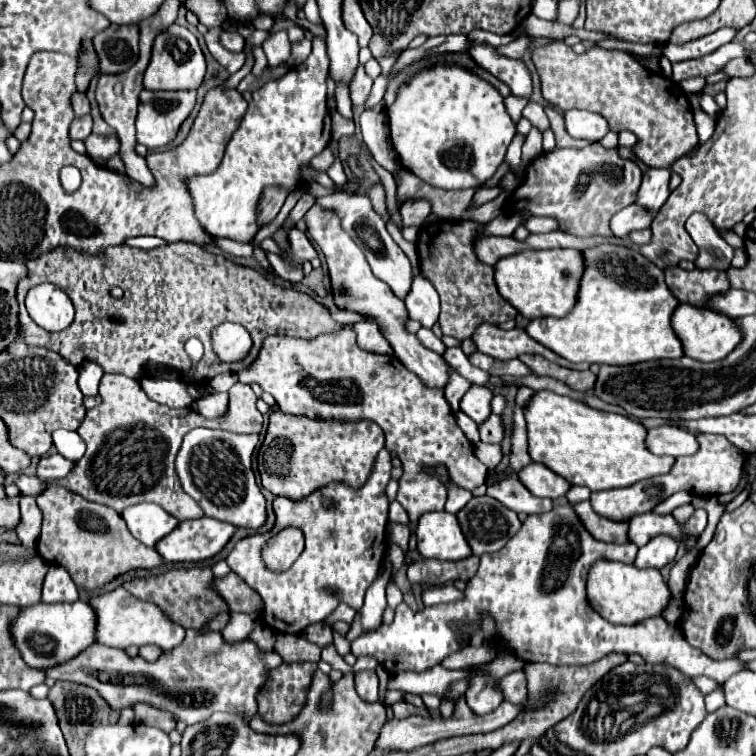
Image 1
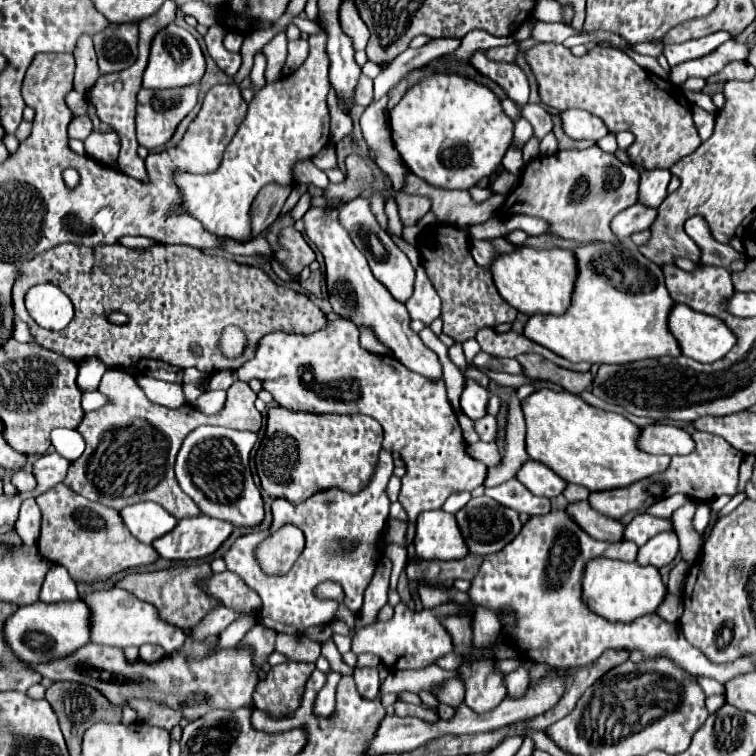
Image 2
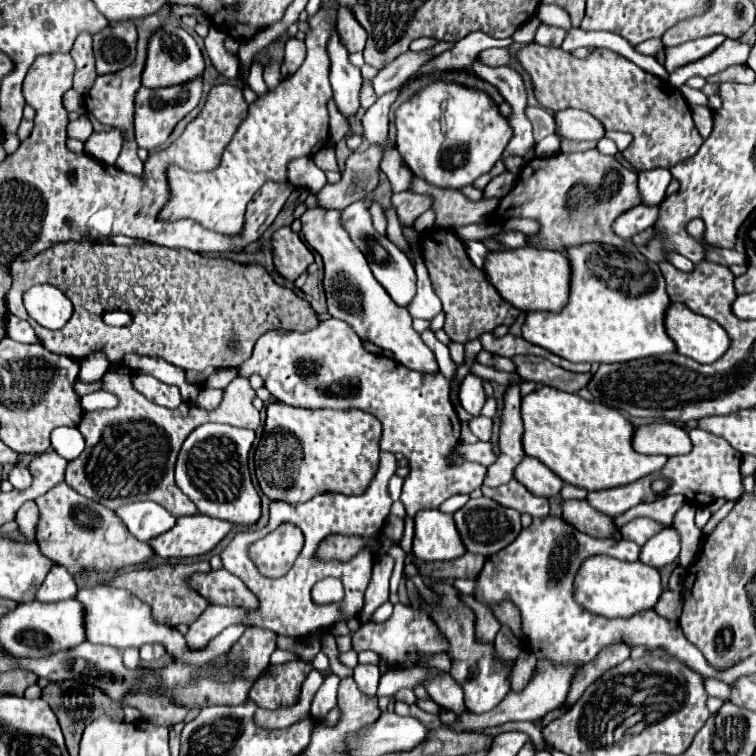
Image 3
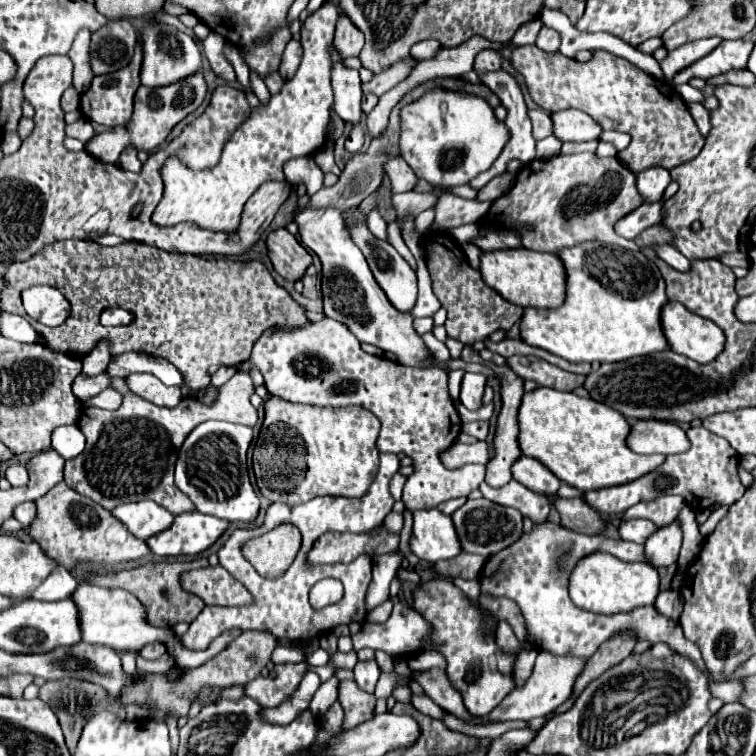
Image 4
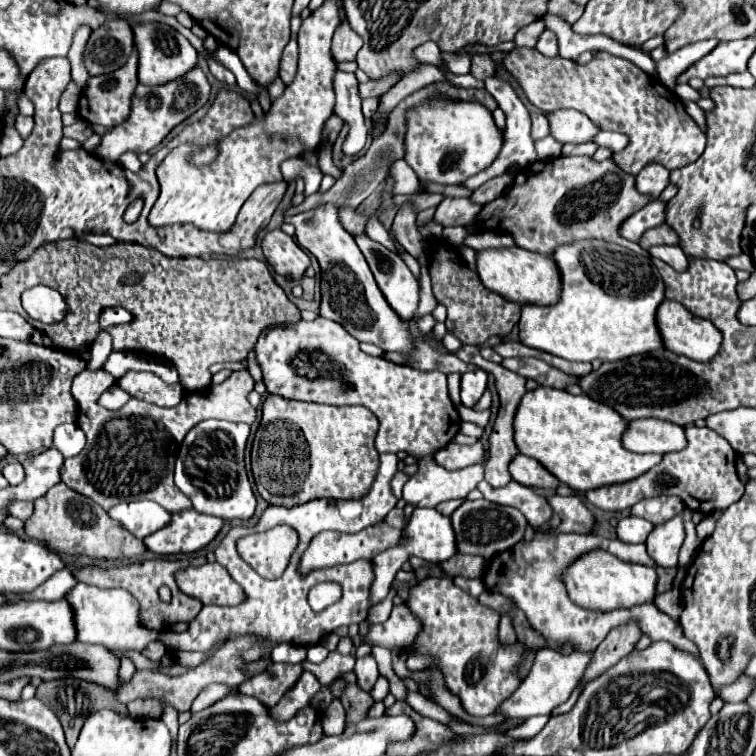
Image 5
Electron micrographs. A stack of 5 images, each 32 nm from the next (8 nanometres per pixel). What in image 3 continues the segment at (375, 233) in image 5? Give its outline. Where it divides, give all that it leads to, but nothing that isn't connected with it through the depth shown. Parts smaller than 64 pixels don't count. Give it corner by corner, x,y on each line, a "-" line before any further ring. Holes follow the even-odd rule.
378,202
372,204
370,214
372,214
372,226
376,226
376,232
380,232
382,236
386,236
386,216
384,216
384,212
382,212
382,208
380,208

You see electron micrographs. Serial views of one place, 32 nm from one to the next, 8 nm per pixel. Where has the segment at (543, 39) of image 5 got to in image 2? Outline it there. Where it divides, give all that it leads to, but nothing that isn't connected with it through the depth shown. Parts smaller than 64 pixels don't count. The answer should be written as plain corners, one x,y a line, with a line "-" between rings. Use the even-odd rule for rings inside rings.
536,22
534,24
534,32
532,32
532,38
536,42
552,42
552,44
562,44
568,36
574,34
574,28
572,26
566,26
566,24
546,24
546,22

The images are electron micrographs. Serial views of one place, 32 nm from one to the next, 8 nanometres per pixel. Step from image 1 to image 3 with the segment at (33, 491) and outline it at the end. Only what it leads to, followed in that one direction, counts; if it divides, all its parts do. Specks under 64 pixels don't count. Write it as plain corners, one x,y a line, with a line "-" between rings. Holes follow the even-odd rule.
16,464
16,466
12,466
12,468
10,468
10,472
8,472
8,480
10,480
10,484
12,484
14,488
24,490
24,488
28,488
28,486
30,486
32,476
30,476
30,472
28,472
28,468
26,468
26,466

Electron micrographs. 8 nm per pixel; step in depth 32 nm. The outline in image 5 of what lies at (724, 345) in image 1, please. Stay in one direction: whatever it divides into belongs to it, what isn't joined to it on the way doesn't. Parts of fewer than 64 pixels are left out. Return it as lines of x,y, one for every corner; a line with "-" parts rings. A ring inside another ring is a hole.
664,300
664,304
660,304
660,308
658,308
656,326
660,328
660,336
664,336
664,348
668,348
676,354
684,354
698,362
708,362
720,350
720,342
722,342
720,330
714,328
714,324
710,320
698,318
692,312
688,312
680,302

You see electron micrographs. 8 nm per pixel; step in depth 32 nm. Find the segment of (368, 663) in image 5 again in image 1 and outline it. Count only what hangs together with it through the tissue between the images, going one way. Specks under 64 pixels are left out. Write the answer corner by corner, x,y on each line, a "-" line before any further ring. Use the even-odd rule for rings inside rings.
362,670
356,672
356,690
362,700
376,702
378,700
378,676
374,670

